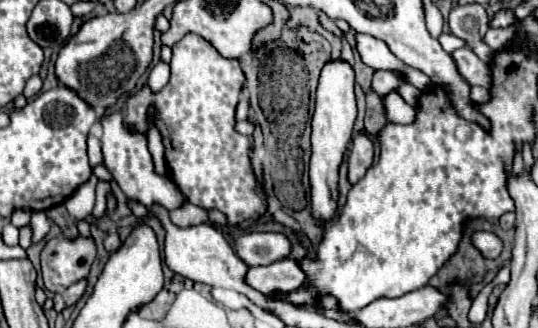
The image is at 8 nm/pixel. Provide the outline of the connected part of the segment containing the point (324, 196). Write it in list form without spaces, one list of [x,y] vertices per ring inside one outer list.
[[[330,59],[320,73],[316,91],[316,109],[312,115],[312,159],[310,159],[310,181],[312,181],[312,211],[314,219],[322,225],[336,213],[338,195],[338,169],[342,165],[344,151],[352,137],[356,121],[356,97],[354,97],[354,69],[344,59]]]

